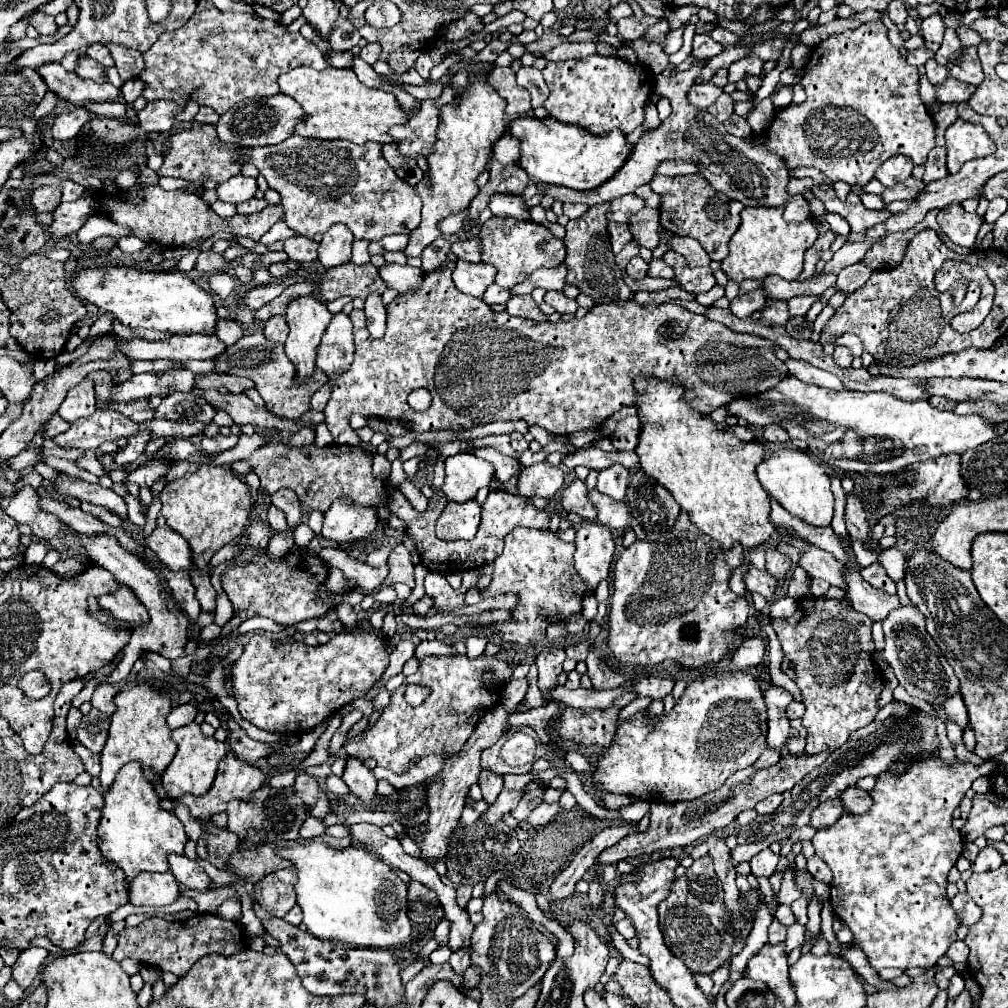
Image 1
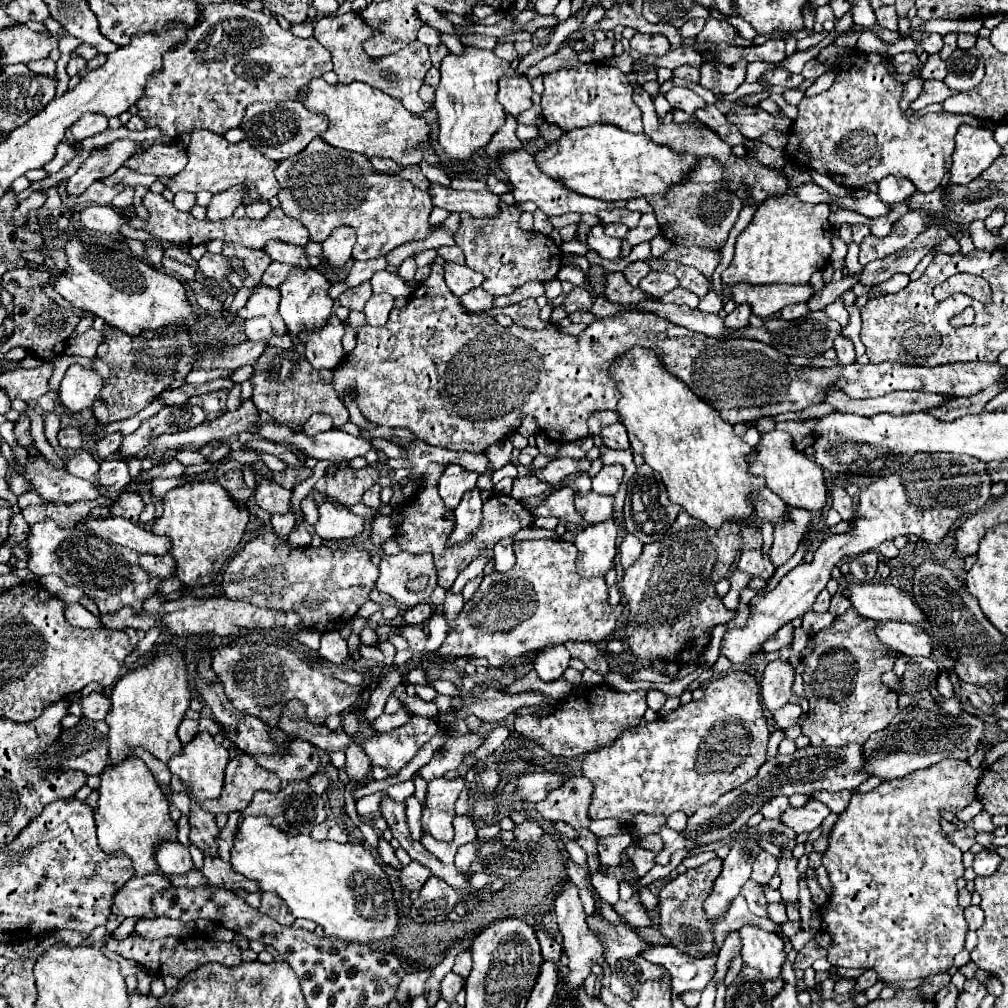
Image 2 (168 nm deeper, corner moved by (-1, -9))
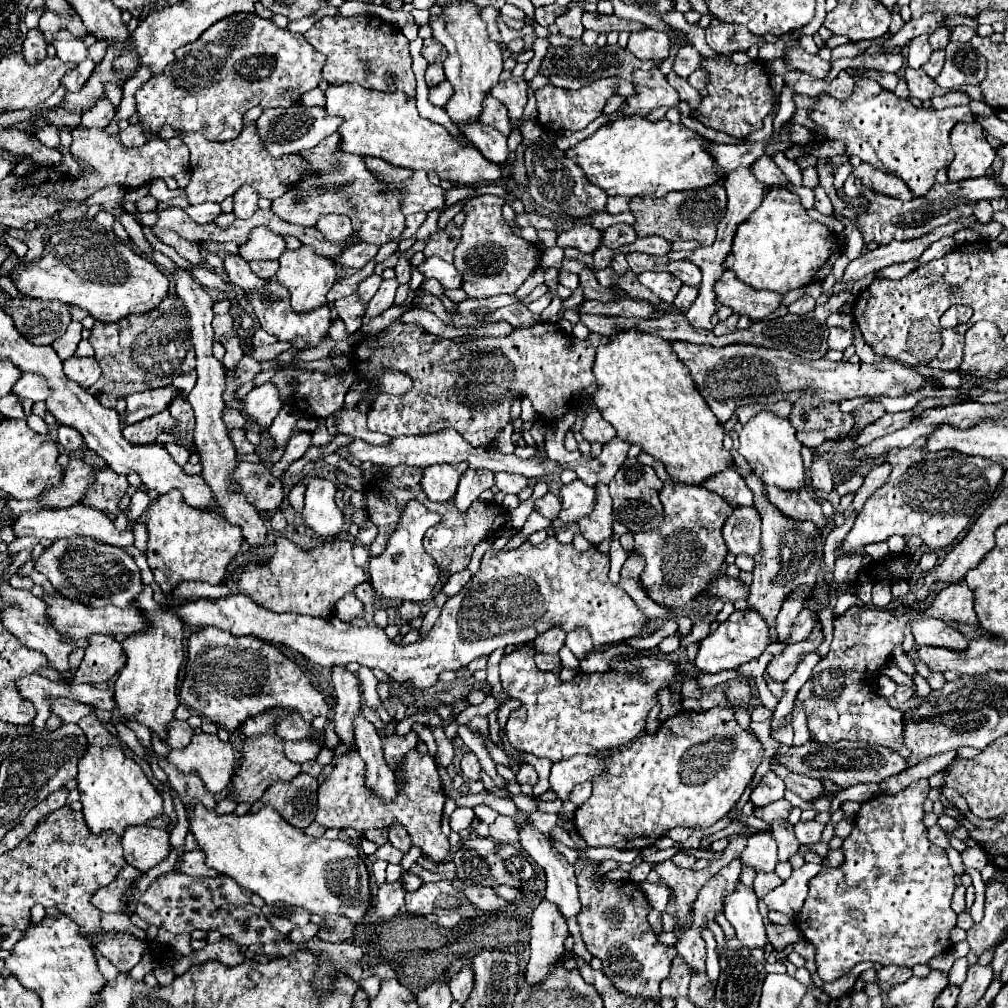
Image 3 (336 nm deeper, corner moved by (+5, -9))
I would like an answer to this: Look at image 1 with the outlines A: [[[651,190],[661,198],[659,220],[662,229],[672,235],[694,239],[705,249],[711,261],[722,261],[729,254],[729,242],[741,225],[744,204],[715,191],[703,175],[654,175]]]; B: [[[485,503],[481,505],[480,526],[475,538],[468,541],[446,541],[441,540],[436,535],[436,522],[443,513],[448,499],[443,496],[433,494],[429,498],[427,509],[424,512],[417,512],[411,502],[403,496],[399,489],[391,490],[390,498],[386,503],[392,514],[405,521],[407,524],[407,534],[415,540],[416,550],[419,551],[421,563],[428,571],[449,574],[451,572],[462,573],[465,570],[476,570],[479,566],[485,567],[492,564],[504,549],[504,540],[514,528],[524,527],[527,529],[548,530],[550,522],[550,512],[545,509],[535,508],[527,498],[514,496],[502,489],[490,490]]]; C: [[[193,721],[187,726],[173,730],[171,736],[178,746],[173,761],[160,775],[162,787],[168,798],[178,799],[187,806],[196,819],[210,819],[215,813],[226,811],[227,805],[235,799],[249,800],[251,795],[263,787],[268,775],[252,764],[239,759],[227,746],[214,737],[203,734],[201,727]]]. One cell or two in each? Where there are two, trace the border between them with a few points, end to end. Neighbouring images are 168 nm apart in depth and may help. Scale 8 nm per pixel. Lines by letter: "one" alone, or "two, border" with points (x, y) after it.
A: one
B: one
C: two, border (229, 750), (218, 762), (215, 777), (208, 790), (201, 795), (188, 792), (177, 798)

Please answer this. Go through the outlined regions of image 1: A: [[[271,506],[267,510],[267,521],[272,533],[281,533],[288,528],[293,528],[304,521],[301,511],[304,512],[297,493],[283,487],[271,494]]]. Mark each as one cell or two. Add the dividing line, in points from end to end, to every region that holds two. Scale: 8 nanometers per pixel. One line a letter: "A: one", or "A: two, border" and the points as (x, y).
A: two, border (271, 505), (273, 504), (282, 511), (288, 527)

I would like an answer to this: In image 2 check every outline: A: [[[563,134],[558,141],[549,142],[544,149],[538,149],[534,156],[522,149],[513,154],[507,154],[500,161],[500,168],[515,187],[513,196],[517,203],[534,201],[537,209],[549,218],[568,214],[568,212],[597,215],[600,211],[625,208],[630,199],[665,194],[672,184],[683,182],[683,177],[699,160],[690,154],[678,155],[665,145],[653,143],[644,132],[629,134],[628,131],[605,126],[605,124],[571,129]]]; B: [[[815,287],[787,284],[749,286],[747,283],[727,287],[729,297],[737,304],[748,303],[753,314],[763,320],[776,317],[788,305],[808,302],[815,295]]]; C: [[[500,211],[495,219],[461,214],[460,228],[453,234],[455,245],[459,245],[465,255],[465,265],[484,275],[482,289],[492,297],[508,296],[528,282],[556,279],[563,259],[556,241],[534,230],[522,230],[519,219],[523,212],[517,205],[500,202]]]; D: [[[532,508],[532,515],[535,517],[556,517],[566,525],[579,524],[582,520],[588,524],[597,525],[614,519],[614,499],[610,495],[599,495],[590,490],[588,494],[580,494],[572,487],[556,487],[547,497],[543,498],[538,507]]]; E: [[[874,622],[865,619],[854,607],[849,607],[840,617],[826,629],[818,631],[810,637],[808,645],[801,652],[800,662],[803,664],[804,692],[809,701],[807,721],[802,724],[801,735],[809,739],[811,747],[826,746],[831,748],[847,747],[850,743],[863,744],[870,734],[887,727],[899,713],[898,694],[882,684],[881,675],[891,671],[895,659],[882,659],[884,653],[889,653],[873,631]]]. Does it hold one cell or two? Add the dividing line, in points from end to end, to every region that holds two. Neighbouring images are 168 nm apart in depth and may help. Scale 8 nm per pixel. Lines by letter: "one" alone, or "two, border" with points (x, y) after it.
A: two, border (533, 156), (532, 161), (543, 174), (576, 193), (602, 201), (627, 201)
B: one
C: one
D: two, border (576, 491), (574, 508), (583, 519)
E: one

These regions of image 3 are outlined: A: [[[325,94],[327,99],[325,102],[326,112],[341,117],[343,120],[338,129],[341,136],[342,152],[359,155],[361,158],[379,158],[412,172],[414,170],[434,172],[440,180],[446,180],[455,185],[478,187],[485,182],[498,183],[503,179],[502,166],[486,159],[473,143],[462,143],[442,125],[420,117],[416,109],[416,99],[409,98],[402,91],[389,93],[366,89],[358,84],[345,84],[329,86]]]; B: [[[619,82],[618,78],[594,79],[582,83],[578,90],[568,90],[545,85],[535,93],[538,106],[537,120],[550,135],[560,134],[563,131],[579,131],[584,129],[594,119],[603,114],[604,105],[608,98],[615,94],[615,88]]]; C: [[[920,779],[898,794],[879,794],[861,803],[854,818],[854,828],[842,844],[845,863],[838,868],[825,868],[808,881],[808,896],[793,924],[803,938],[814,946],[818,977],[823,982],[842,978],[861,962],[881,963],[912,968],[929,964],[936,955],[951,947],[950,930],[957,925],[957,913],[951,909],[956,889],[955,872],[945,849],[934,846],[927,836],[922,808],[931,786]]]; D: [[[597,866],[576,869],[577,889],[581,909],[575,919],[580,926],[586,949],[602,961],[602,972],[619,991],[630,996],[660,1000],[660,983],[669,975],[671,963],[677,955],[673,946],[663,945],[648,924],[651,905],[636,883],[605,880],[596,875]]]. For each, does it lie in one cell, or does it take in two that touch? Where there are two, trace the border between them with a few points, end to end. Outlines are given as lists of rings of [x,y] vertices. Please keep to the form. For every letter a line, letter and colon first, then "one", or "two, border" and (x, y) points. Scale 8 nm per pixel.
A: one
B: one
C: one
D: one

